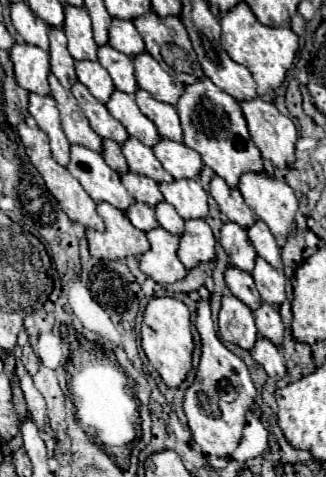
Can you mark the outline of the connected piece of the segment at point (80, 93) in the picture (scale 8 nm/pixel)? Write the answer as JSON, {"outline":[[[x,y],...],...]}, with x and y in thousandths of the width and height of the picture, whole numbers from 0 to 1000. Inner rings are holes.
{"outline":[[[227,176],[221,180],[221,197],[227,205],[239,210],[245,226],[258,231],[264,247],[276,252],[276,268],[307,285],[307,289],[325,289],[325,294],[350,294],[362,302],[387,298],[393,294],[393,277],[380,273],[380,264],[337,243],[331,226],[319,218],[307,218],[276,193],[270,184],[258,184],[258,176]]]}

